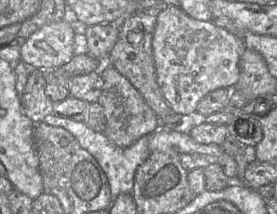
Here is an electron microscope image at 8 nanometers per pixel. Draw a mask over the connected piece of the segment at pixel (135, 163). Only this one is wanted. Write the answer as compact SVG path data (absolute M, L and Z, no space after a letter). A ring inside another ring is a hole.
M53 114L46 116L43 122L51 126L62 127L69 131L77 139L81 147L88 151L97 160L107 176L110 192L113 198L123 193L131 194L136 169L151 154L148 146L149 135L141 137L131 146L118 147L112 144L104 133L93 131L85 122L77 122Z

